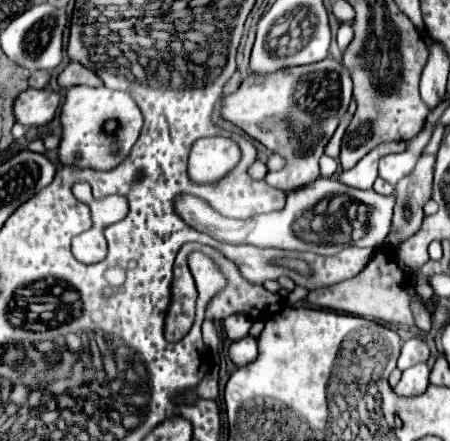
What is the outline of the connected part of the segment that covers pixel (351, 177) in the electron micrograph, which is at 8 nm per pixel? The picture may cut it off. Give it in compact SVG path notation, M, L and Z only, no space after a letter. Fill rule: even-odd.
M384 142L384 144L376 146L370 154L366 154L354 168L340 172L338 180L344 182L346 186L352 186L358 190L368 190L368 188L372 188L374 180L378 178L378 160L386 154L400 152L400 150L406 150L404 142Z

